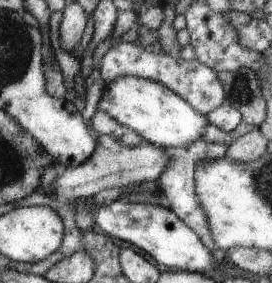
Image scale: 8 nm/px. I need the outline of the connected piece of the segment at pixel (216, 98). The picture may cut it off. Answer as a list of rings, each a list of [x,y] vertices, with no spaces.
[[[117,41],[108,49],[99,63],[100,75],[105,82],[114,81],[116,77],[122,77],[122,75],[132,75],[132,77],[142,77],[142,79],[162,83],[202,115],[208,115],[210,111],[220,107],[227,100],[217,72],[202,65],[198,60],[174,59],[162,49],[142,49],[134,42]]]

